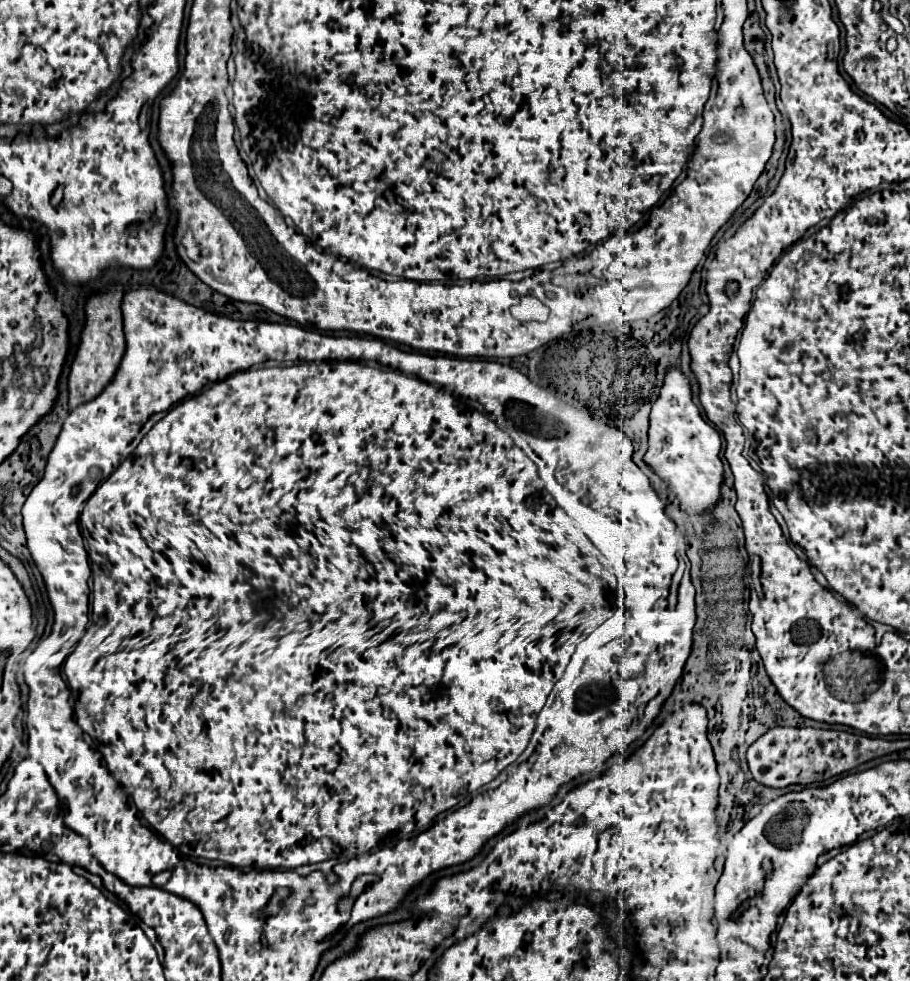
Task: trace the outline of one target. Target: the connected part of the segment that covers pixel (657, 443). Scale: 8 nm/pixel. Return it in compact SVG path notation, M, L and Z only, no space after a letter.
M678 366L666 368L664 384L650 412L650 448L644 460L654 468L654 472L666 480L668 488L678 496L680 508L684 512L706 512L712 510L718 494L722 476L720 460L720 434L704 422L698 406L692 402L690 380L682 374Z

